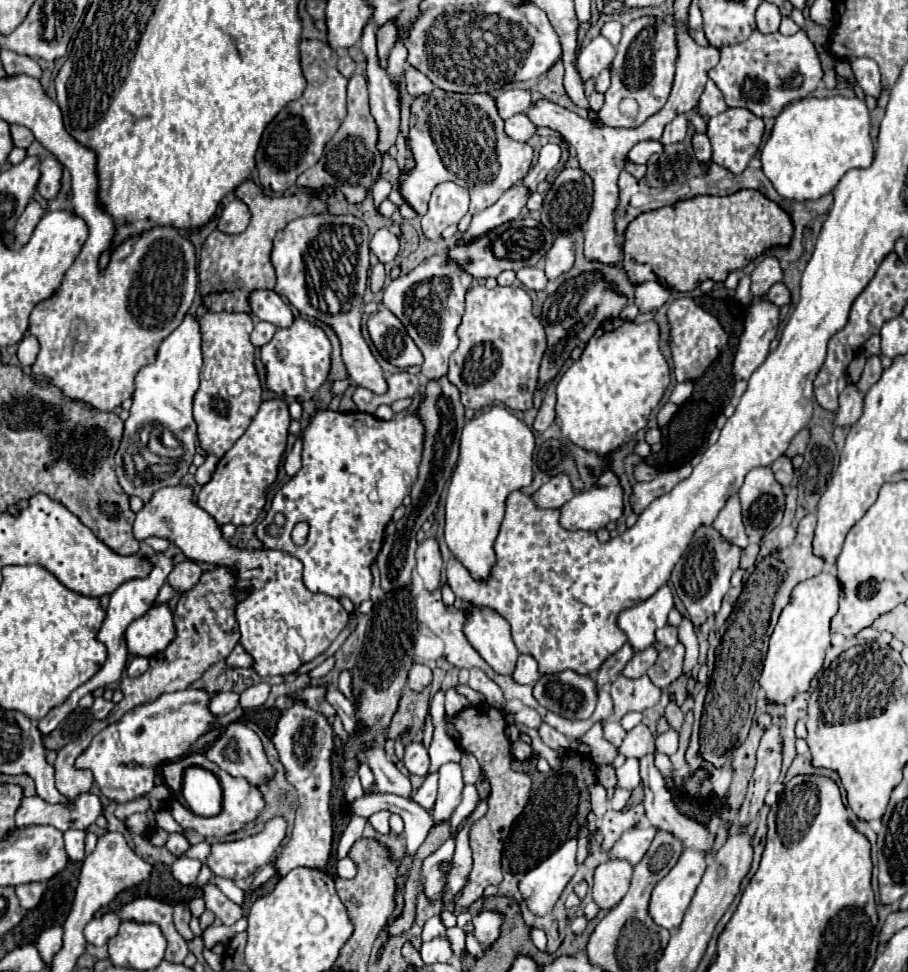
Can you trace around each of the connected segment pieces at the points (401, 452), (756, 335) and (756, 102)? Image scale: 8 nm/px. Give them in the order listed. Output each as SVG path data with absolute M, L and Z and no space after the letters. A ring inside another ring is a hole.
M416 393L412 397L412 405L406 411L396 413L390 421L382 421L362 411L340 413L340 411L326 409L326 411L320 411L304 429L302 469L276 493L270 511L256 527L256 533L268 549L286 551L290 555L296 555L296 559L302 561L304 585L312 593L322 593L334 599L348 597L356 607L360 607L362 601L370 599L370 589L372 589L370 563L376 559L382 547L384 529L390 523L394 509L402 505L402 499L406 495L410 495L410 489L418 475L418 465L424 449L424 423L420 423L420 415L416 415L416 407L420 405L420 399L424 399L424 395ZM274 513L286 515L286 525L276 537L268 533ZM300 521L306 521L310 525L310 535L302 547L296 547L290 539L290 533L294 525Z
M754 301L748 309L744 333L734 357L736 379L748 381L750 375L764 363L770 351L770 341L778 331L780 309L768 301Z
M752 31L752 35L746 41L720 47L720 61L708 75L722 91L728 107L744 107L758 117L776 117L788 103L804 99L818 87L818 83L822 81L822 67L812 41L806 37L806 31L798 31L796 35L790 37L782 33L764 35L760 31Z

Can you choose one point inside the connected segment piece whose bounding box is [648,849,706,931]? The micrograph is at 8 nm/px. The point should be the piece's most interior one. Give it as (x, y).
(670, 898)

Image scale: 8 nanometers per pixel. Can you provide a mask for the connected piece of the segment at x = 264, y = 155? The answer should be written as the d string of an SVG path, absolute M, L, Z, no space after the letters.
M300 41L300 57L302 57L302 75L308 85L304 95L296 101L290 101L264 129L262 141L256 151L256 169L260 185L266 191L282 193L292 187L306 169L316 165L316 161L324 155L326 143L338 131L342 119L346 117L346 85L348 79L340 75L336 69L336 53L324 41Z

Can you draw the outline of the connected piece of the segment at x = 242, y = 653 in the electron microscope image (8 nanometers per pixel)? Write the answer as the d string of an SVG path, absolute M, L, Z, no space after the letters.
M238 643L236 647L234 647L234 651L226 657L226 663L228 663L228 667L232 667L232 669L250 669L252 665L254 665L254 659L246 653L246 649Z

